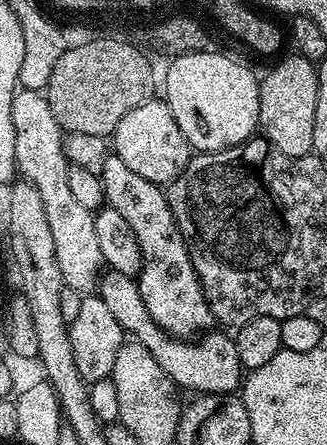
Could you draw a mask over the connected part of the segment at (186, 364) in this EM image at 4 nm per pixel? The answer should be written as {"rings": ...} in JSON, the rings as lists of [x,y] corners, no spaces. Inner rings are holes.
{"rings":[[[105,270],[98,280],[98,294],[102,301],[106,301],[106,306],[117,319],[118,325],[122,325],[124,332],[135,342],[150,349],[150,357],[162,365],[162,373],[169,375],[177,388],[184,390],[185,387],[188,391],[196,391],[192,393],[206,395],[227,395],[241,386],[242,368],[236,340],[231,334],[216,329],[199,341],[181,341],[164,334],[164,330],[146,313],[137,280],[126,273]]]}

